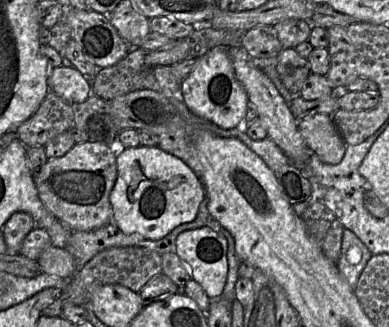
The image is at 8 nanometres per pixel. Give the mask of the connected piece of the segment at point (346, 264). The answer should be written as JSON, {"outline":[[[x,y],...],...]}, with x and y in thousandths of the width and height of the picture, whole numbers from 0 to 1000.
{"outline":[[[900,703],[882,709],[877,777],[864,801],[882,856],[910,884],[925,838],[956,774],[941,749]]]}

